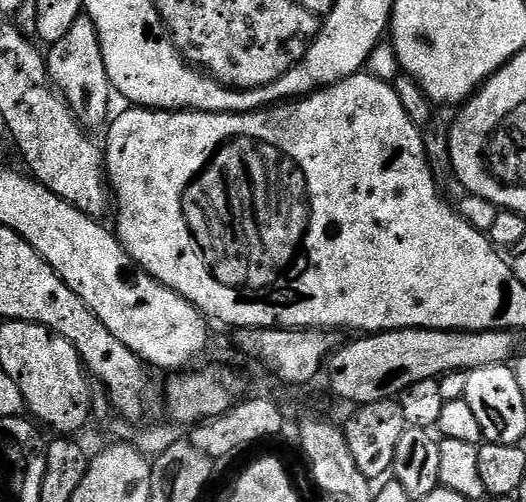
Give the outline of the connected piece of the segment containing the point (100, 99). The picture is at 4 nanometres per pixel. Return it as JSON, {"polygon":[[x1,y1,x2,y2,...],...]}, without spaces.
{"polygon":[[79,16,65,37,51,45,49,52,46,56,47,77,71,114,86,128,98,126,102,121,105,123,106,113,110,110,112,87,94,22,88,16]]}

